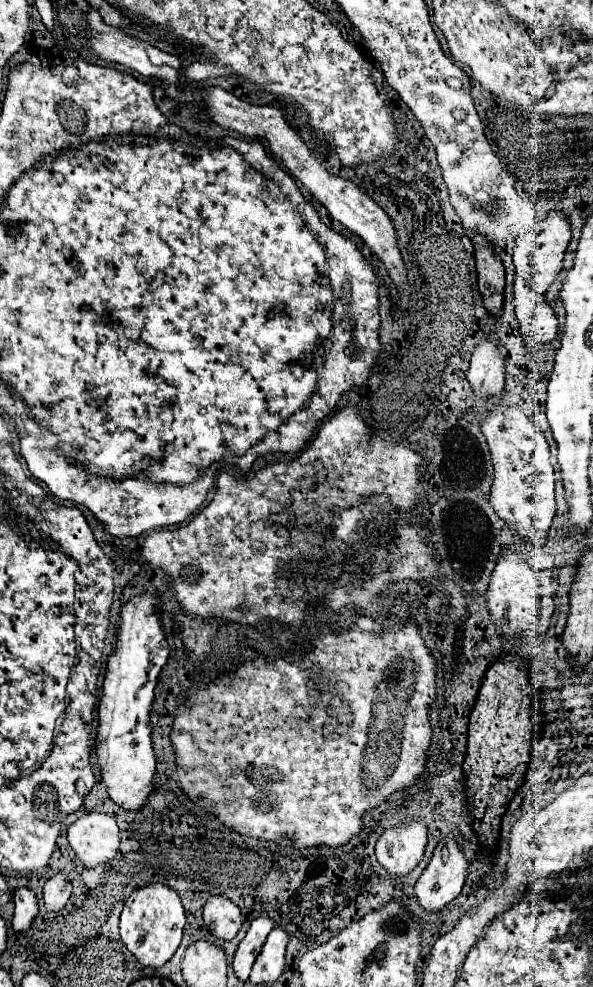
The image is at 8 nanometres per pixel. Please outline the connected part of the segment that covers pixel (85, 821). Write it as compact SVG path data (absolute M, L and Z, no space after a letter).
M82 813L78 821L68 825L68 843L86 867L94 867L116 855L120 845L120 829L110 815Z

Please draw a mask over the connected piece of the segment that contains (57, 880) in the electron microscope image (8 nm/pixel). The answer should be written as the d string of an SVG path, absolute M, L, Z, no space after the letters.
M62 871L50 877L44 885L44 905L48 911L60 911L72 893L72 883Z

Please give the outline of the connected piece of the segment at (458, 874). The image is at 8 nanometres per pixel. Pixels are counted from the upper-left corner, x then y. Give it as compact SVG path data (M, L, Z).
M454 829L452 833L446 835L446 839L436 845L434 849L434 855L426 867L426 871L420 875L414 891L416 891L416 897L420 901L420 905L426 909L426 911L440 911L444 909L452 899L456 899L466 883L466 875L468 875L468 859L462 851L462 843L464 843L464 835Z

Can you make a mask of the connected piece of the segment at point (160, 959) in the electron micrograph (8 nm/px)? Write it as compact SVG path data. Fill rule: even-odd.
M148 883L134 889L134 893L126 899L120 915L120 937L142 965L162 967L178 949L184 923L186 915L178 893L166 883Z

